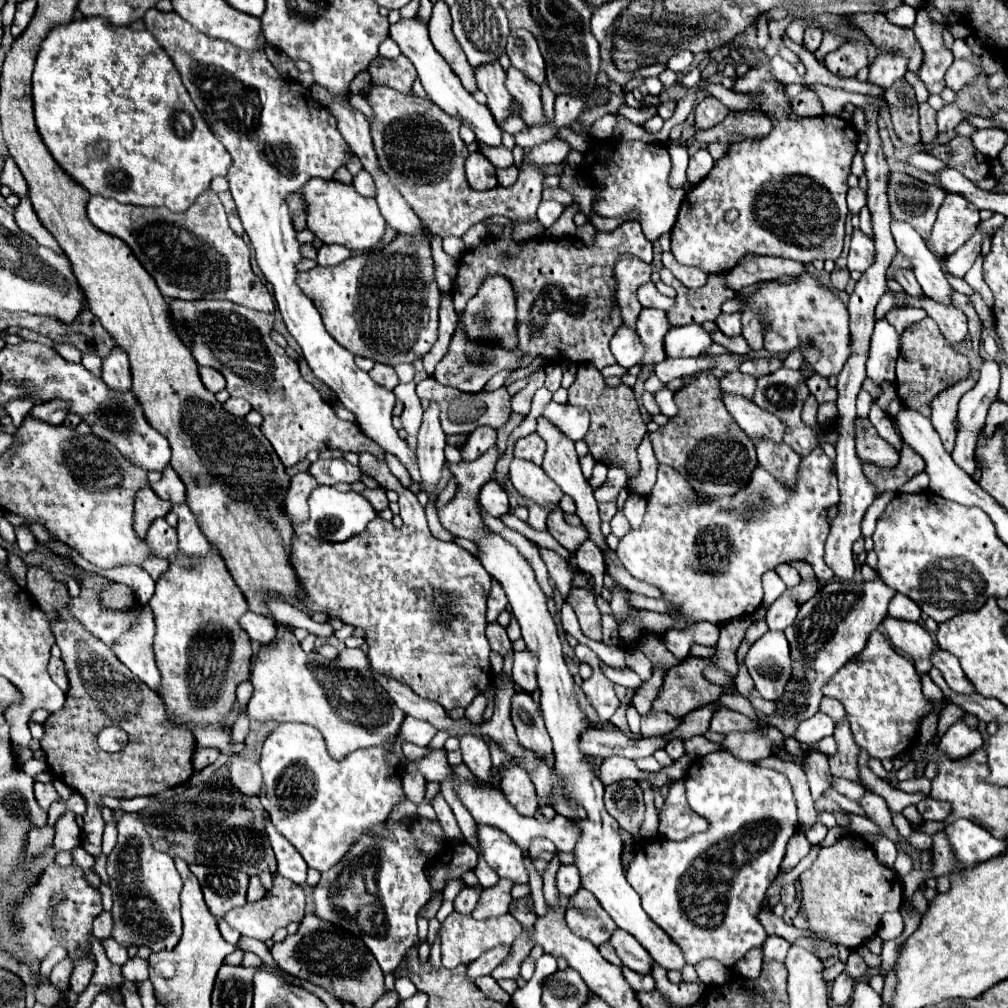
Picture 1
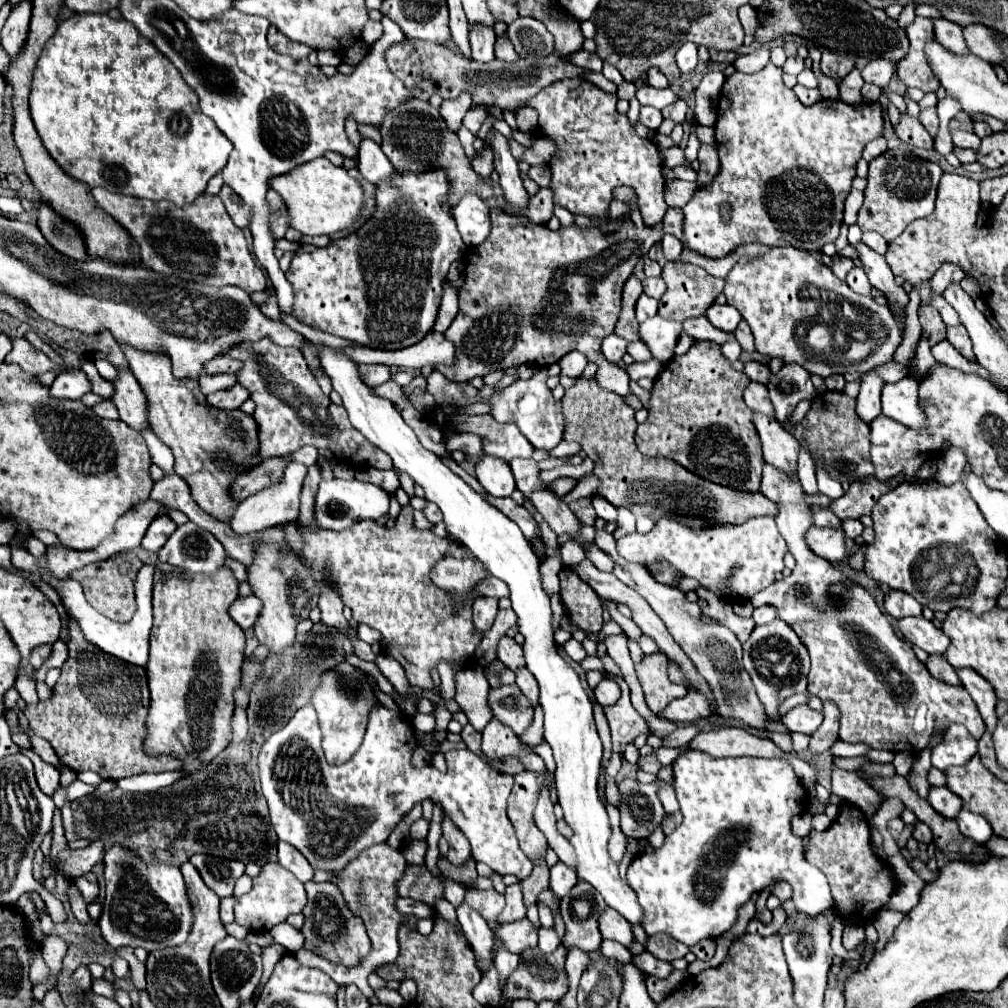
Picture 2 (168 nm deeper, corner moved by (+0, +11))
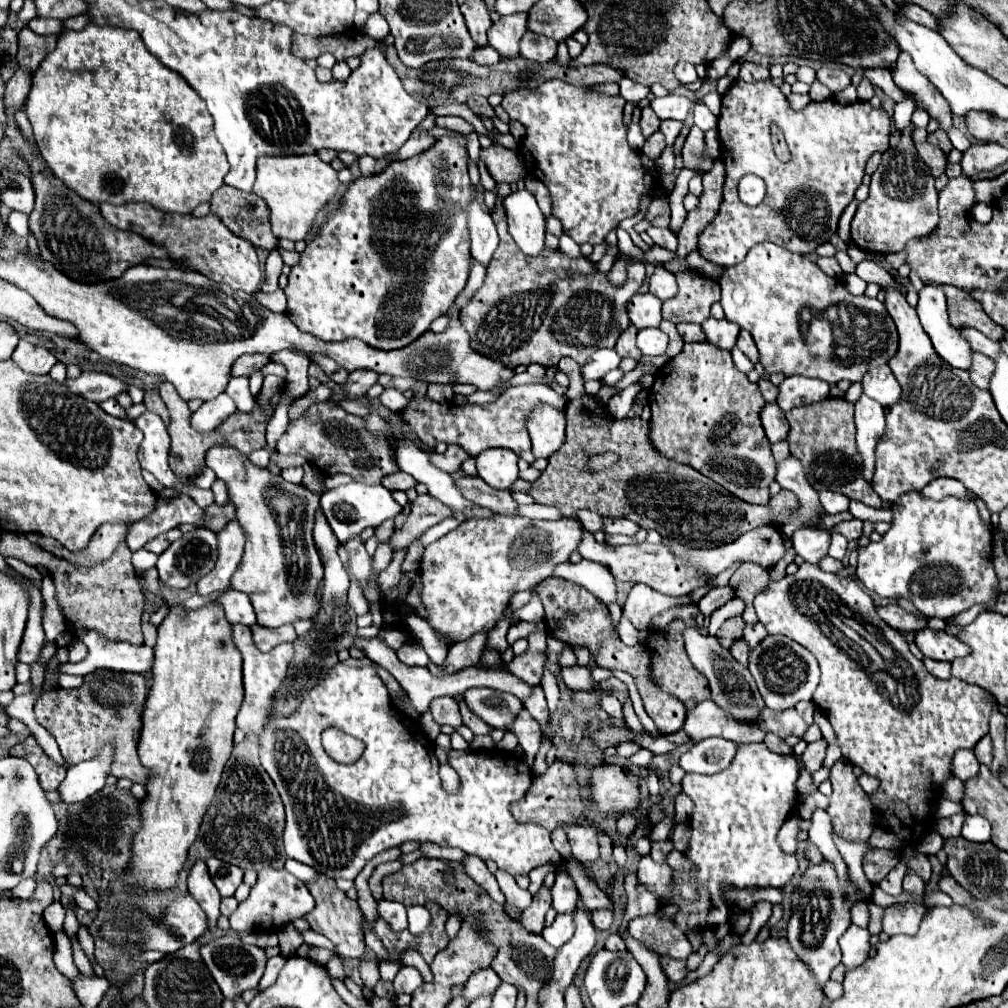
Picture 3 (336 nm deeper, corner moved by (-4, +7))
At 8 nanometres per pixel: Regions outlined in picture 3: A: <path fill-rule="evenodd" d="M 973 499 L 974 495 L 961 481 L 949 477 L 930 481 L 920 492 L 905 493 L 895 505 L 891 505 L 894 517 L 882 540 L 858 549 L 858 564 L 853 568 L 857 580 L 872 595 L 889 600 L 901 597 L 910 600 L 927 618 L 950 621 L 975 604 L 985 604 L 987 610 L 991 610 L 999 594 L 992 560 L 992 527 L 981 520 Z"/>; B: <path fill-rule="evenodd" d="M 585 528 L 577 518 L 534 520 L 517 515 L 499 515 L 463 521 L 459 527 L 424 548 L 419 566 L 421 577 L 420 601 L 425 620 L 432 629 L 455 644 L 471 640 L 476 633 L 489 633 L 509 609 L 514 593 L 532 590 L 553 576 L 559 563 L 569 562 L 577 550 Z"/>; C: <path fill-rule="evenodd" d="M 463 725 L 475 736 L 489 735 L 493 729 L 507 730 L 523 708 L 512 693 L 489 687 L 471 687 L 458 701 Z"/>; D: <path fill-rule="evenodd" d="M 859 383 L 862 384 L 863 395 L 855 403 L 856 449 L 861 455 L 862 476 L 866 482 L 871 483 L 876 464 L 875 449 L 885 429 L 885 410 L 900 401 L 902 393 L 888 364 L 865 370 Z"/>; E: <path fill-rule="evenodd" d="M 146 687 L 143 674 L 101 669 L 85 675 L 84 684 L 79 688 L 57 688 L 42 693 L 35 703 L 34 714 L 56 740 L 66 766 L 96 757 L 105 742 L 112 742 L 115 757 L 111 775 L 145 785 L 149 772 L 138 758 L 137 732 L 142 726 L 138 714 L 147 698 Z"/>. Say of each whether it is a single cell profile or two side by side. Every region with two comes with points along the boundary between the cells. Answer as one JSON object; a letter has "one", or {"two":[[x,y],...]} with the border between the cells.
{"A":{"two":[[918,494],[926,499],[934,500],[952,496],[972,500]]},"B":"one","C":{"two":[[462,697],[463,702],[475,714],[495,728]]},"D":{"two":[[863,395],[870,396],[885,409]]},"E":"one"}

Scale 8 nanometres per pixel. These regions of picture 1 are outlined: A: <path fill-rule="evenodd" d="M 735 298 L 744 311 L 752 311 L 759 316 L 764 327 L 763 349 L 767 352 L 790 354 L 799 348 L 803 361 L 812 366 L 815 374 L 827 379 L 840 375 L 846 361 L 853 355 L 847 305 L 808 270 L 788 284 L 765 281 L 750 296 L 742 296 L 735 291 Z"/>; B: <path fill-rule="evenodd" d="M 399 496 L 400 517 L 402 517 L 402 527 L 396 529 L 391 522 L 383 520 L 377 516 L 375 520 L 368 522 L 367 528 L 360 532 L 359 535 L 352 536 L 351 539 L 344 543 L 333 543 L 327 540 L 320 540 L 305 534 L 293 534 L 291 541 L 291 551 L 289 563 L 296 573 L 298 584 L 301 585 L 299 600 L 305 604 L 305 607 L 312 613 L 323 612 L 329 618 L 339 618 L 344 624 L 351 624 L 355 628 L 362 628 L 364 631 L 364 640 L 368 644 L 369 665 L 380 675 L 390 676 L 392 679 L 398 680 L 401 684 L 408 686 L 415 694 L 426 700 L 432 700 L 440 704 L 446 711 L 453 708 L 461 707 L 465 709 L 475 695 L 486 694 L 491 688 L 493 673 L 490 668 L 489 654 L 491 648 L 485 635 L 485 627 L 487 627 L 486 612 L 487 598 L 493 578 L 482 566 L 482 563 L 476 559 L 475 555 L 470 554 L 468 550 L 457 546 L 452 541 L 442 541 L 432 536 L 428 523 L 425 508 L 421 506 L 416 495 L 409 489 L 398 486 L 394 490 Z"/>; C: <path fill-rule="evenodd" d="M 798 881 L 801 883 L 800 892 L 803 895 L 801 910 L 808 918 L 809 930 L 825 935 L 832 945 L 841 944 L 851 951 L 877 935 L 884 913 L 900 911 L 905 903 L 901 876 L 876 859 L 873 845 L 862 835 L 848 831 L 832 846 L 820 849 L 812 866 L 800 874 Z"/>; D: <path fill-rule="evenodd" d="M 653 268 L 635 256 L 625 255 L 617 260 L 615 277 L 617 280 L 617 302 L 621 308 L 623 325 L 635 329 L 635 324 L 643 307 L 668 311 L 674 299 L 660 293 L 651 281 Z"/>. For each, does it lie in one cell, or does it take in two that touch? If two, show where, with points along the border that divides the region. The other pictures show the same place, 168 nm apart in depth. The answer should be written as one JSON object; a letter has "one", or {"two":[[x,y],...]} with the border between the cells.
{"A":"one","B":"one","C":"one","D":{"two":[[651,281],[647,281],[636,291],[636,297],[643,306]]}}

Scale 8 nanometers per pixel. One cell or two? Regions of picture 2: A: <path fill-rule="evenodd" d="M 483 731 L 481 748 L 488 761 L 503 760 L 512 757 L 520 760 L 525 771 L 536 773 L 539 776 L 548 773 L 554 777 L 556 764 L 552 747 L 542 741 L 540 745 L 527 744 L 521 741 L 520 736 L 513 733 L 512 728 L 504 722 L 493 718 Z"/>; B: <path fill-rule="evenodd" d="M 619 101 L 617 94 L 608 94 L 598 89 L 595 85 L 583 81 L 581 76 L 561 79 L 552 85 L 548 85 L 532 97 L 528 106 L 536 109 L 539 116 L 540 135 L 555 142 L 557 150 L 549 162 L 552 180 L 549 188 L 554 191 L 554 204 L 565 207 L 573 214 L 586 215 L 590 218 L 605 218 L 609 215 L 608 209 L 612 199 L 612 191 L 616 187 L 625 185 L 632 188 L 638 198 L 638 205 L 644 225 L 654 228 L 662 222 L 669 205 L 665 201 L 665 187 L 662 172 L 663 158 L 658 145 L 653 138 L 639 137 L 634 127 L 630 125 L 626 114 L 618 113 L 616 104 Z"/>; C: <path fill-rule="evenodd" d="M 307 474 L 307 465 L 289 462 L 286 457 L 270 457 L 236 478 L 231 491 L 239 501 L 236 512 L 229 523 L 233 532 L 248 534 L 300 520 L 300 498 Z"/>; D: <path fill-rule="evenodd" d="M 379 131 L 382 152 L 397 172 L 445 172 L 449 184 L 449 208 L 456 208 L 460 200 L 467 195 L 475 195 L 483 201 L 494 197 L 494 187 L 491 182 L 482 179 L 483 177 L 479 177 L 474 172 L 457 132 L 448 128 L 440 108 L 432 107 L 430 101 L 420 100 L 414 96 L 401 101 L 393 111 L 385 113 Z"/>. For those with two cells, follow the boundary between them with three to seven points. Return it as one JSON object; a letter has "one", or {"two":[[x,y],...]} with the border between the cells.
{"A":{"two":[[531,744],[529,746],[543,760],[547,772]]},"B":"one","C":{"two":[[289,462],[278,480],[250,493],[239,502]]},"D":"one"}

